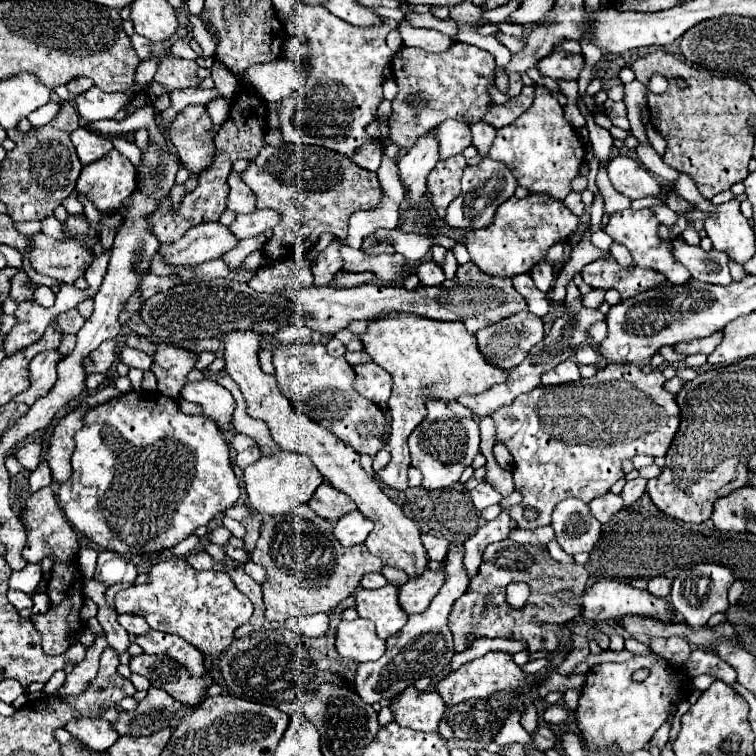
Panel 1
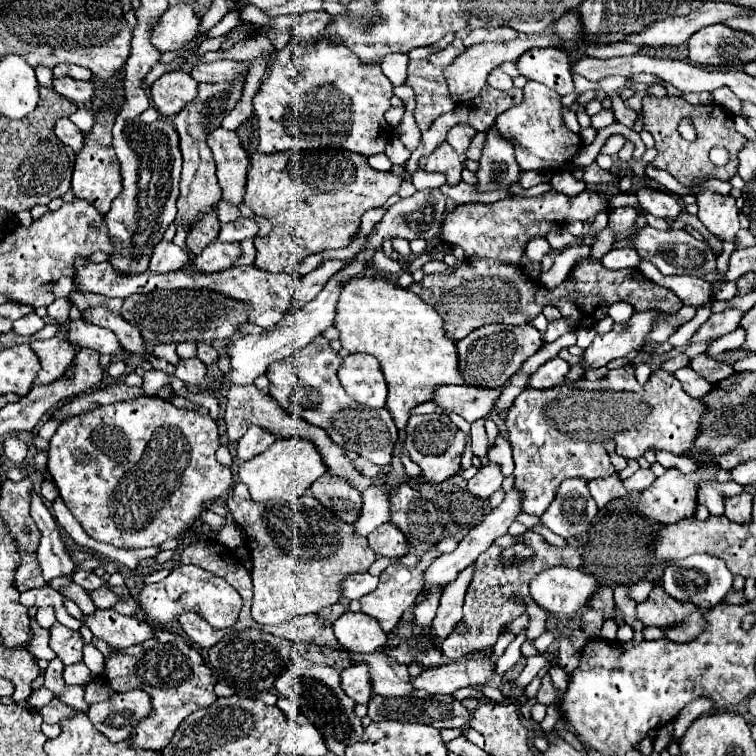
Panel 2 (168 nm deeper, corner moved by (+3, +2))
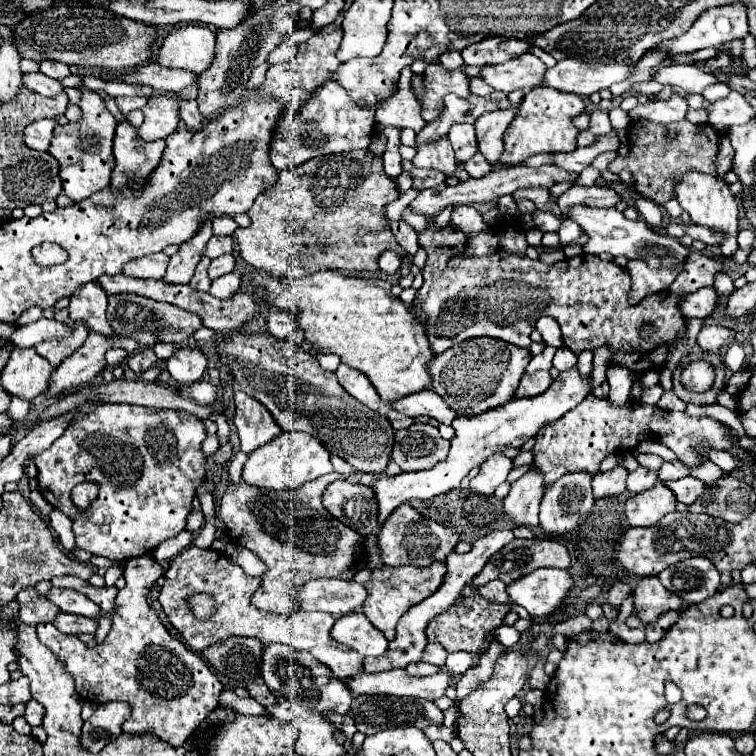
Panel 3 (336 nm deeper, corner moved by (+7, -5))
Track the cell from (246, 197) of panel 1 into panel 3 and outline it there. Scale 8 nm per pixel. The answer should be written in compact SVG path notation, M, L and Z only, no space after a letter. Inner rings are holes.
M194 99L190 101L180 101L180 119L186 123L188 129L198 129L202 127L202 115L198 111L198 105Z

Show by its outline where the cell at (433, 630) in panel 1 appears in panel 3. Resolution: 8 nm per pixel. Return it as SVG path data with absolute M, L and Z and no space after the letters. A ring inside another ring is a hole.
M334 679L330 681L328 685L324 685L320 691L318 691L318 701L312 699L308 701L316 711L330 711L330 713L338 713L338 715L344 715L348 709L350 709L350 703L352 703L352 695L348 693L348 687L340 681L340 679Z

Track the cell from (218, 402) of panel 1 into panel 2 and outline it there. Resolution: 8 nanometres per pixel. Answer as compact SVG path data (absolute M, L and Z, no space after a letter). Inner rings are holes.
M198 358L182 360L182 362L176 366L176 376L178 376L182 382L186 382L192 390L210 386L210 382L206 382L206 366L204 366Z

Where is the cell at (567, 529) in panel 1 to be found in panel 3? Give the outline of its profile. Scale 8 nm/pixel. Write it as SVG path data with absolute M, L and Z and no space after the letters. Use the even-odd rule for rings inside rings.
M566 473L554 481L540 503L540 527L550 535L562 535L580 525L594 505L592 473Z

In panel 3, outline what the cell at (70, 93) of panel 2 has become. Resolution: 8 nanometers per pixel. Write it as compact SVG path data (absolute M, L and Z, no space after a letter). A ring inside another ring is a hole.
M40 71L24 73L24 87L28 87L30 91L34 91L42 97L56 97L56 93L64 91L64 87L60 85L58 79L44 77L44 73L40 73Z

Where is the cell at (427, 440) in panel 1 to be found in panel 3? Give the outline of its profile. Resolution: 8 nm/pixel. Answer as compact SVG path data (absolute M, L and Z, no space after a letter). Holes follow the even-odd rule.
M414 423L396 431L392 459L402 471L432 469L448 455L450 441L442 439L438 429L428 423Z

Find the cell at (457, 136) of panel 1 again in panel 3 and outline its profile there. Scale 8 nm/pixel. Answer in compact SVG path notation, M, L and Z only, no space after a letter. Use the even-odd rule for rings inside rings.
M468 123L452 125L452 129L448 133L448 139L450 139L452 147L454 147L456 159L460 159L460 161L468 161L478 151L478 141L476 141L476 133L474 133L474 125L468 125Z

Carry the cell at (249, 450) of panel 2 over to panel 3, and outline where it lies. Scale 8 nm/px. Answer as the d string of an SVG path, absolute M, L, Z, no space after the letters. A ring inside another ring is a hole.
M236 391L234 403L236 403L234 425L238 429L242 451L252 453L260 445L272 441L272 437L276 437L282 431L280 425L276 425L274 417L268 413L268 409L264 409L262 403L248 397L246 393Z

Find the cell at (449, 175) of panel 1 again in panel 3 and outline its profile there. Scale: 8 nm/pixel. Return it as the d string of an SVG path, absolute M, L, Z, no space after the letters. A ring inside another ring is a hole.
M442 137L440 141L430 141L426 145L418 145L412 163L414 167L440 169L448 177L452 177L454 175L454 151L452 151L448 137Z

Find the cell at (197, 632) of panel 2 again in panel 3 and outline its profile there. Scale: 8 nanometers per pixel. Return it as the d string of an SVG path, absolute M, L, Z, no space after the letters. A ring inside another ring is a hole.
M196 545L184 549L176 559L170 561L164 573L166 583L160 587L158 601L168 617L168 621L180 631L184 643L194 651L204 651L208 645L222 641L226 637L256 637L262 643L280 641L292 645L300 651L310 651L318 661L328 665L338 679L352 677L360 673L360 657L356 651L330 637L334 617L330 613L292 613L290 617L280 617L276 613L266 613L250 603L250 597L260 587L260 577L250 577L240 565L226 559L226 555L214 549L200 549ZM194 593L210 593L214 597L214 613L208 619L196 619L190 611L188 599Z

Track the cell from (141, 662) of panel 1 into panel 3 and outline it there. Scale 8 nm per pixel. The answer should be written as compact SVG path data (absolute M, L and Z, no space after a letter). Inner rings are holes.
M150 555L126 561L126 587L120 589L116 597L112 629L94 649L88 649L76 635L60 633L52 623L40 623L38 637L66 663L66 669L76 679L76 691L84 701L98 705L124 701L130 705L132 713L122 723L122 731L152 731L162 741L180 747L218 705L222 683L194 651L168 633L158 615L150 609L150 587L162 575L164 569Z

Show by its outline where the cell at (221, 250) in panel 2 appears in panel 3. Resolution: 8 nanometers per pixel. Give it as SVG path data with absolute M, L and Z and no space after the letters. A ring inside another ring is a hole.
M224 255L224 257L218 257L216 261L212 261L210 269L208 269L208 275L210 279L218 279L226 273L232 273L234 271L234 257L232 255Z

